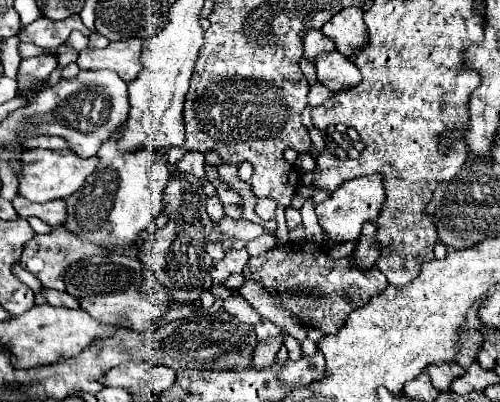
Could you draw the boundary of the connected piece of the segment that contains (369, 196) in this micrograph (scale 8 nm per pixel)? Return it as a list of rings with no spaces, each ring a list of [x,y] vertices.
[[[374,174],[374,176],[362,176],[362,178],[344,182],[338,190],[332,192],[332,196],[326,202],[316,206],[316,216],[318,216],[322,230],[328,232],[332,240],[346,242],[346,240],[358,238],[364,222],[374,222],[382,206],[384,206],[384,178]]]

